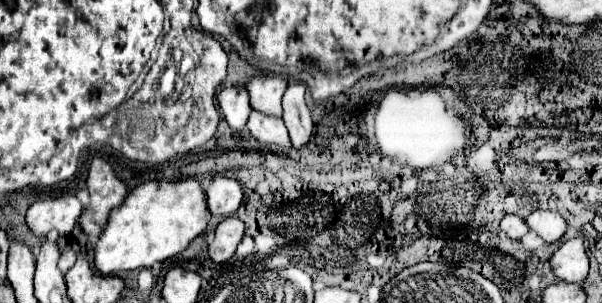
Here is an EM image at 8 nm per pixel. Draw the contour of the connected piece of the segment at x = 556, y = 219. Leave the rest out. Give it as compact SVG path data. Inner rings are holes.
M534 210L530 216L526 216L526 224L536 230L546 242L556 242L566 232L566 220L558 212Z

